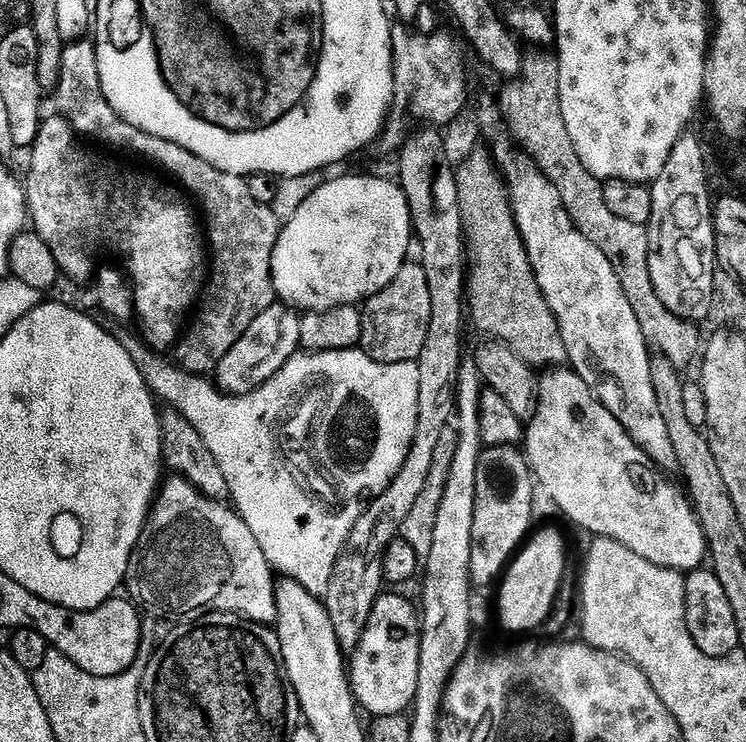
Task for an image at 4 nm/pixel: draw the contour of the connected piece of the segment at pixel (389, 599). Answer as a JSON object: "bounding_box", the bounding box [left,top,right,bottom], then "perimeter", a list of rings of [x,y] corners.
{"bounding_box":[350,594,421,717],"perimeter":[[[381,594],[374,602],[366,630],[350,656],[352,692],[357,705],[365,713],[368,711],[369,717],[399,716],[415,705],[421,619],[417,605],[415,608],[404,596]]]}

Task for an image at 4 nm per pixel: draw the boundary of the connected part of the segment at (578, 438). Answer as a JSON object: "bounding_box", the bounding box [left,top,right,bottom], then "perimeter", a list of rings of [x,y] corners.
{"bounding_box":[522,366,706,574],"perimeter":[[[556,366],[545,372],[548,373],[539,377],[539,401],[535,416],[527,425],[526,435],[522,440],[523,451],[528,457],[528,467],[531,468],[535,483],[542,489],[543,495],[545,492],[560,507],[560,512],[566,519],[573,520],[578,527],[585,528],[588,532],[593,532],[591,534],[593,537],[605,536],[614,542],[622,542],[622,546],[634,550],[634,554],[638,554],[640,558],[646,558],[646,562],[654,562],[654,566],[672,568],[676,572],[685,574],[696,571],[705,563],[706,541],[702,526],[696,521],[696,509],[692,501],[681,489],[679,492],[676,488],[664,488],[663,482],[660,481],[659,474],[661,475],[661,473],[654,467],[653,460],[633,442],[628,431],[622,426],[622,422],[618,422],[618,418],[614,418],[614,414],[610,414],[610,410],[606,410],[606,406],[596,397],[592,387],[586,382],[582,382],[582,378],[572,371],[571,367]]]}

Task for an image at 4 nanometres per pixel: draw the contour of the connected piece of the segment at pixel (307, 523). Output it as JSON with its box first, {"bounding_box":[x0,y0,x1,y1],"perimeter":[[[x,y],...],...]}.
{"bounding_box":[186,347,418,598],"perimeter":[[[359,347],[337,352],[297,354],[292,356],[261,388],[245,396],[224,395],[211,379],[189,372],[186,422],[190,422],[194,430],[198,430],[210,454],[214,454],[214,462],[222,466],[222,475],[226,478],[231,503],[246,522],[246,526],[250,526],[250,534],[258,538],[258,546],[262,546],[262,554],[266,554],[269,564],[283,577],[297,580],[312,596],[322,598],[328,593],[334,566],[358,518],[363,514],[366,505],[377,496],[381,496],[390,486],[390,482],[394,482],[398,470],[402,470],[402,462],[406,462],[410,454],[414,442],[414,430],[418,430],[418,366],[415,362],[379,364],[370,359]]]}

